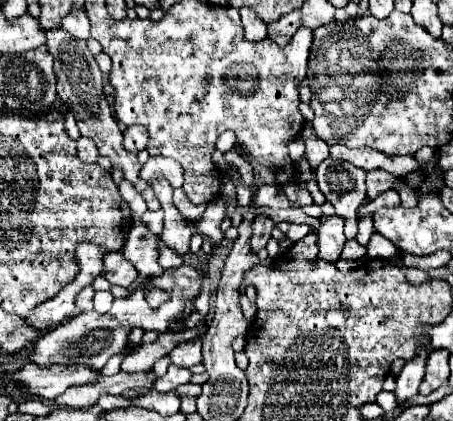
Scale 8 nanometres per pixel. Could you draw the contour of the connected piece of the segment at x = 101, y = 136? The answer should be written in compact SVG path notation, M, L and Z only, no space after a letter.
M51 29L51 31L47 31L47 49L55 61L53 71L57 75L57 93L61 97L61 101L75 113L81 135L93 139L99 153L109 157L109 161L113 165L119 165L123 169L123 175L125 175L123 179L127 179L135 185L135 189L143 195L143 199L147 201L147 207L151 211L157 211L159 201L157 201L153 189L149 187L149 183L145 183L139 177L141 163L137 161L137 153L129 153L123 149L123 143L121 143L123 133L119 129L117 119L111 113L111 105L109 105L107 97L103 95L103 73L101 73L99 65L95 63L91 51L87 49L85 41L81 41L77 37L69 37L69 33L65 33L63 29Z

